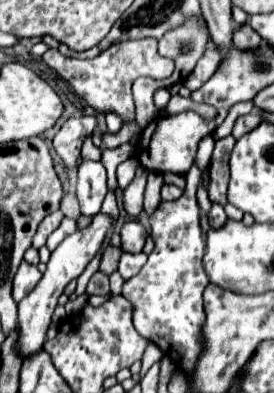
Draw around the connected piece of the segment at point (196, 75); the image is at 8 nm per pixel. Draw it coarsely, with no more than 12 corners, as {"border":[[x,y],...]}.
{"border":[[208,38],[200,62],[184,80],[190,90],[200,88],[216,72],[220,52]]}

